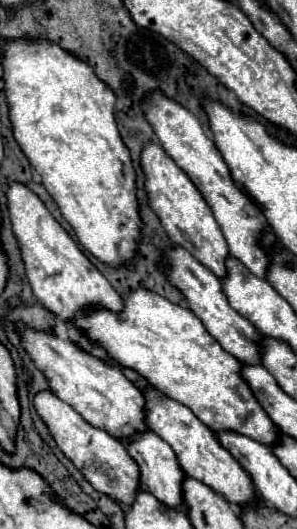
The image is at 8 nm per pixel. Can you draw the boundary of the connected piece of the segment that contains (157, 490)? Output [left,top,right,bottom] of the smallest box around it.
[126,431,186,511]

